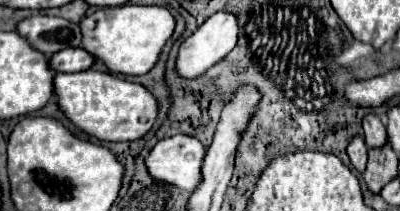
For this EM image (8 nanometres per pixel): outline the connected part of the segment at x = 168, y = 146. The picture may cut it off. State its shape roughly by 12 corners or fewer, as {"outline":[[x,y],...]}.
{"outline":[[195,136],[159,140],[145,164],[155,180],[193,192],[207,146]]}

